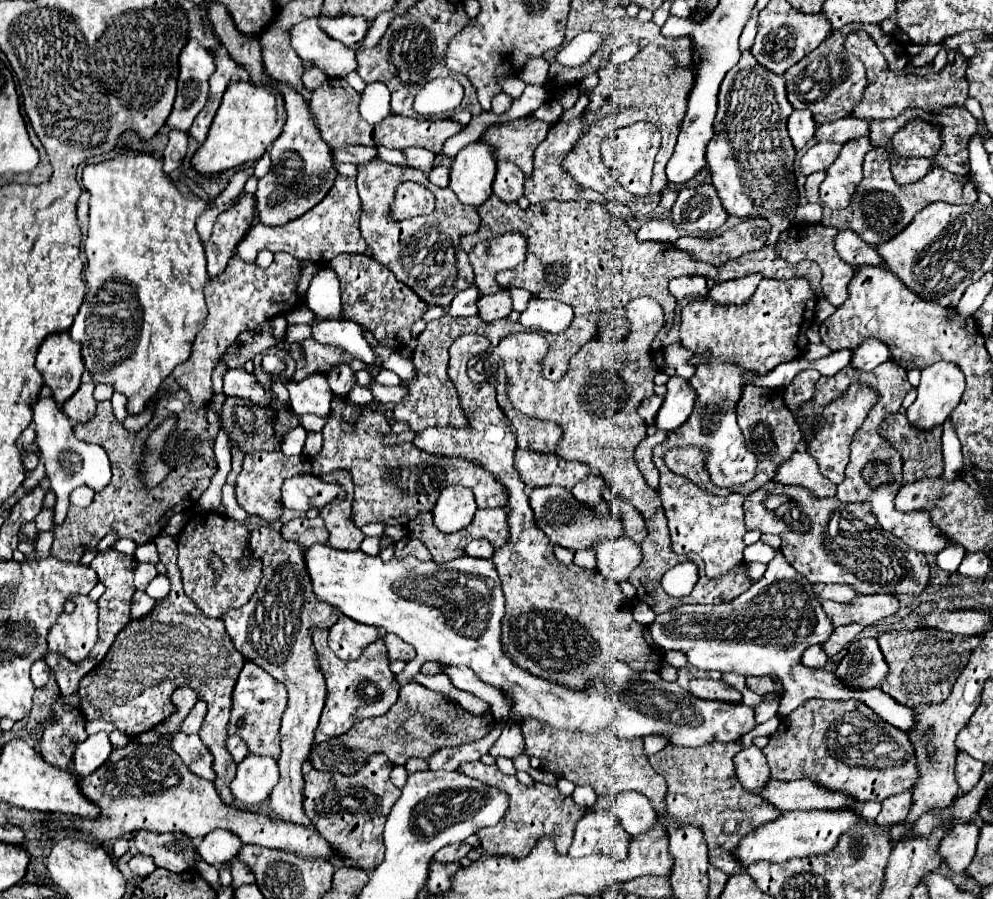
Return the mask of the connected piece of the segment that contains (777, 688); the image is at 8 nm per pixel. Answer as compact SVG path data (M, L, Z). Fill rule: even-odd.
M745 676L745 684L749 690L753 690L759 696L765 696L767 692L783 692L781 682L775 680L775 676Z

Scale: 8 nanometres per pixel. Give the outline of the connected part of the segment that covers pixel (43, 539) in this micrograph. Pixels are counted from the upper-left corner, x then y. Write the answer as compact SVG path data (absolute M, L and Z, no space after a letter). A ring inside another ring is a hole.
M45 532L45 534L39 536L39 540L37 540L37 544L35 544L35 550L37 550L43 558L47 558L45 552L49 552L51 542L53 542L53 532Z

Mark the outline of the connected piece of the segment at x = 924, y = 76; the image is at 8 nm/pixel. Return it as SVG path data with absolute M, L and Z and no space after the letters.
M853 32L847 42L845 42L847 52L853 52L857 58L861 58L865 62L867 68L867 78L869 78L869 86L863 94L861 104L855 108L853 116L863 118L863 120L883 120L883 118L895 118L899 114L903 114L909 108L923 108L925 112L931 114L939 114L943 108L949 106L965 106L965 100L969 98L969 84L965 80L965 70L967 70L967 62L963 54L957 54L953 64L947 64L943 70L935 72L931 66L907 66L903 70L889 70L885 56L879 52L879 48L875 46L875 42L871 40L869 34L865 32Z

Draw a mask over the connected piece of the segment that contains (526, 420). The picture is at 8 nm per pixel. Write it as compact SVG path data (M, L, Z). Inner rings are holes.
M499 392L497 400L499 400L499 408L503 410L503 414L511 420L515 428L519 448L533 450L533 452L545 452L545 454L557 450L557 444L561 440L559 424L555 422L539 424L539 420L523 416L519 410L513 408L513 404L507 398L507 392Z

